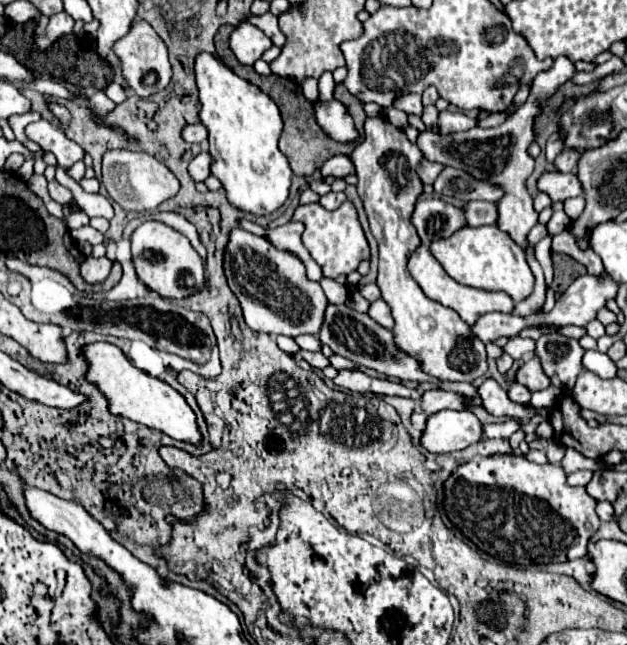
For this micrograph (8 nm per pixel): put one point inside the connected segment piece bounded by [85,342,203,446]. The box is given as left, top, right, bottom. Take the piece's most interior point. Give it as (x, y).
(132, 393)

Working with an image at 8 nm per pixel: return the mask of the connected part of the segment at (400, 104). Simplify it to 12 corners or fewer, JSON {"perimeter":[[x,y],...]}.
{"perimeter":[[403,94],[393,106],[407,114],[421,116],[419,94]]}

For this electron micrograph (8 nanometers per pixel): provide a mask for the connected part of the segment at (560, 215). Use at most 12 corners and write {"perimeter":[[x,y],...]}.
{"perimeter":[[555,210],[547,224],[551,236],[561,234],[571,224],[563,210]]}

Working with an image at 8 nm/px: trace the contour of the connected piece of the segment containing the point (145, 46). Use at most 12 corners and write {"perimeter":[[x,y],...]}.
{"perimeter":[[135,20],[113,44],[123,78],[147,98],[171,82],[163,38]]}

